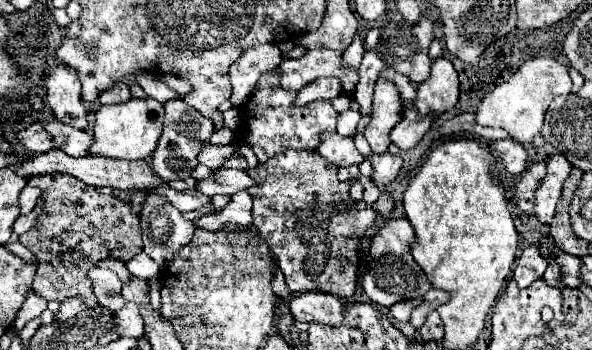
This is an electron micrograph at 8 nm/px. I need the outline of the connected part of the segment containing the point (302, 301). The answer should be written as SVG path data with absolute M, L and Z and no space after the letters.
M302 292L290 300L290 312L298 322L338 326L344 320L344 302L322 292Z

